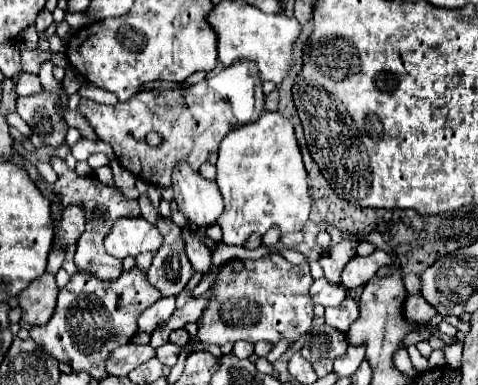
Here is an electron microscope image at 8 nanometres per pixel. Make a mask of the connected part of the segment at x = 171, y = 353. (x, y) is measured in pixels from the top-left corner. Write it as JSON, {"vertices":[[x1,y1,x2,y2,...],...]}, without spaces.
{"vertices":[[167,342,167,344,163,344,163,346,157,348,157,358,159,358,159,362,165,364,165,366,175,366,177,356,181,354,181,350,183,350,183,348,173,346,171,342]]}

